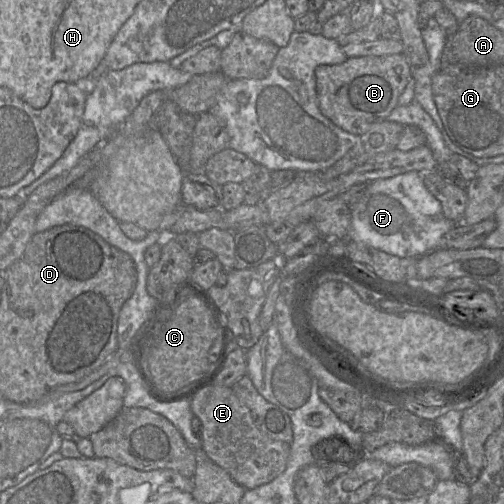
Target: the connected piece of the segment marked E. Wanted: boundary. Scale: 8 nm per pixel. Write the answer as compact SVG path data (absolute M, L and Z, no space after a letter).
M211 385L200 390L190 401L191 411L202 424L201 449L215 464L226 470L246 490L271 482L287 467L291 445L262 432L249 409L231 387Z

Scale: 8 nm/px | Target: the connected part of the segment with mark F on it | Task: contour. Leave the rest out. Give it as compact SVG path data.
M409 171L367 184L362 197L352 206L347 238L388 254L423 257L441 247L441 238L457 222L444 217L440 202L427 190L421 174Z

